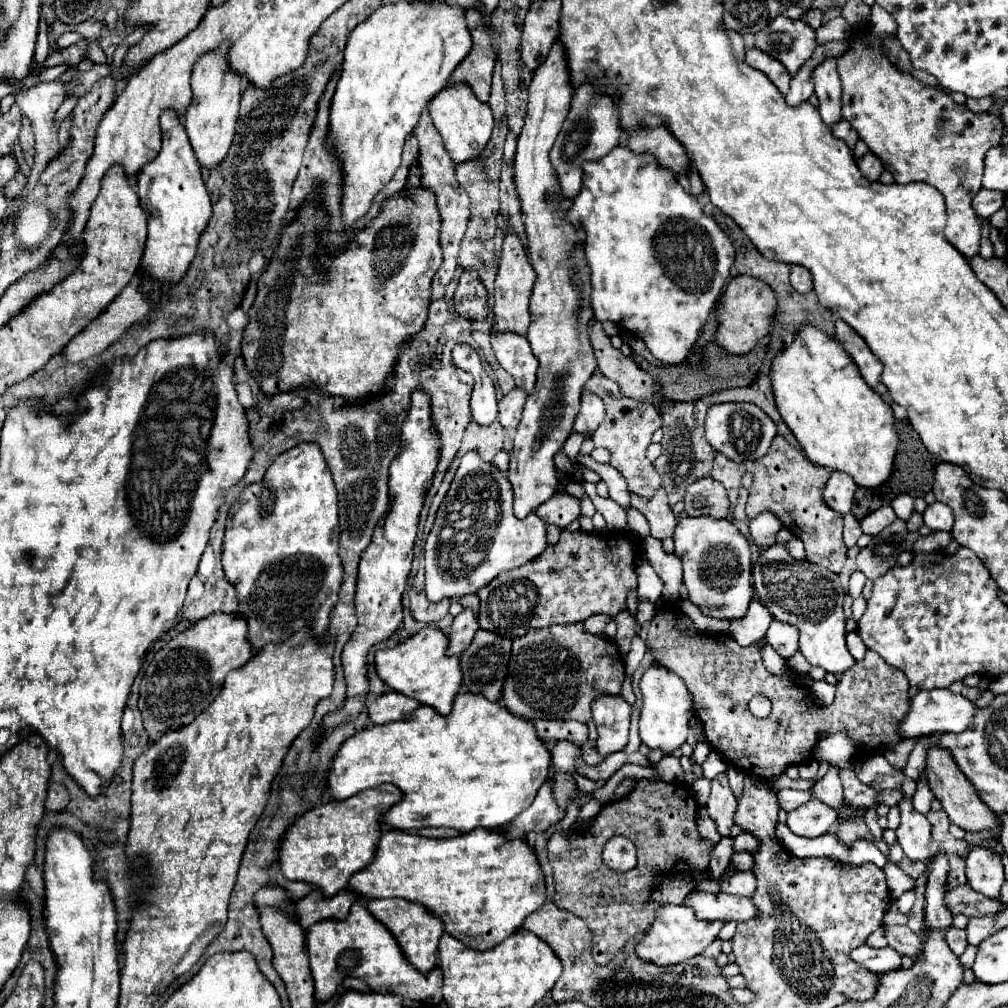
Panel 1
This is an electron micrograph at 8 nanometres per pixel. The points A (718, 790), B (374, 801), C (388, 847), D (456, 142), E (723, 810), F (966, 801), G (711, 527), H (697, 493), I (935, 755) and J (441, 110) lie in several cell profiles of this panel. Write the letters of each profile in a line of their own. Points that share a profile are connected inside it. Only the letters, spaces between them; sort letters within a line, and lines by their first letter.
A E
B
C
D J
F I
G
H

